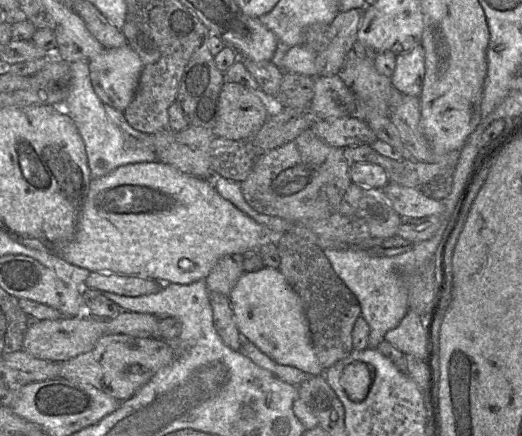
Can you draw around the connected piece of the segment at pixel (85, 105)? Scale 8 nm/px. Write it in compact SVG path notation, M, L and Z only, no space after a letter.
M71 62L70 69L70 89L63 106L83 141L91 179L100 178L123 165L158 161L155 152L138 144L137 139L148 134L133 128L122 112L100 101L90 81L88 62Z

